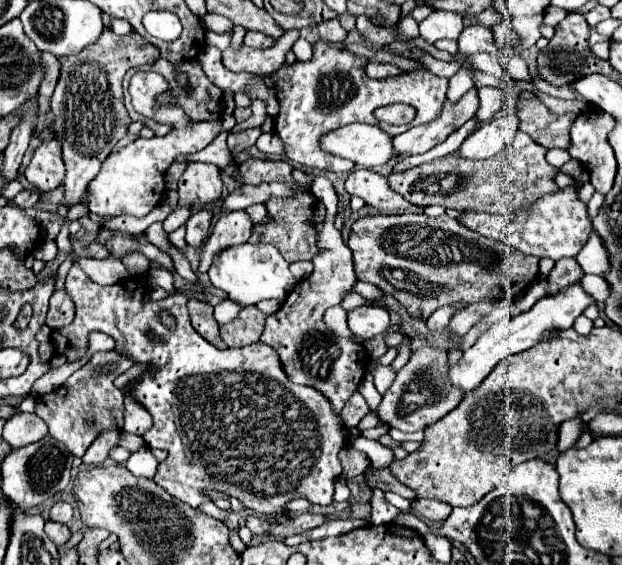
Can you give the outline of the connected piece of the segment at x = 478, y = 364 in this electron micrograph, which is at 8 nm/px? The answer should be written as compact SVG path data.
M573 284L569 286L567 290L555 294L555 296L547 296L547 298L541 298L529 312L523 312L519 316L513 316L513 318L507 318L499 324L493 324L485 334L481 334L481 338L463 352L463 358L451 366L449 370L449 378L453 384L457 384L461 390L465 392L471 392L473 388L477 388L487 376L489 372L495 368L495 364L499 364L501 360L513 356L513 354L519 354L519 352L525 352L529 350L531 346L535 346L543 334L551 332L551 330L565 330L565 328L571 328L573 326L573 320L583 314L583 310L593 304L593 298L581 288L581 284Z

